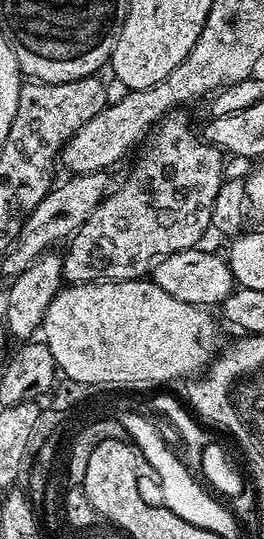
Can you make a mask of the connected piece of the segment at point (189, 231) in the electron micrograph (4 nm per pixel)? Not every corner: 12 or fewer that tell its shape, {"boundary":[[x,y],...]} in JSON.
{"boundary":[[152,128],[62,254],[64,282],[137,281],[211,229],[225,157]]}

